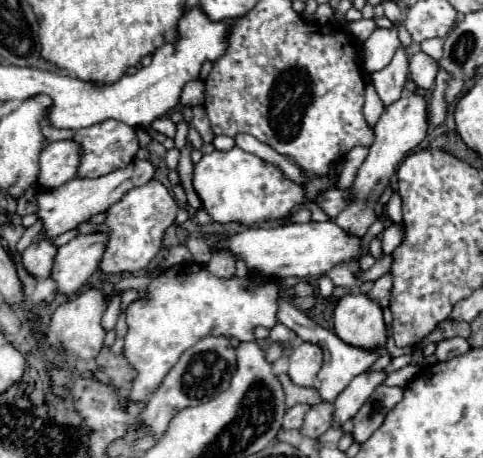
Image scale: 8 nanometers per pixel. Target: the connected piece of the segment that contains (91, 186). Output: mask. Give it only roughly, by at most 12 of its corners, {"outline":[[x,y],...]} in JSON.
{"outline":[[139,161],[99,179],[71,179],[37,195],[53,239],[153,179]]}

